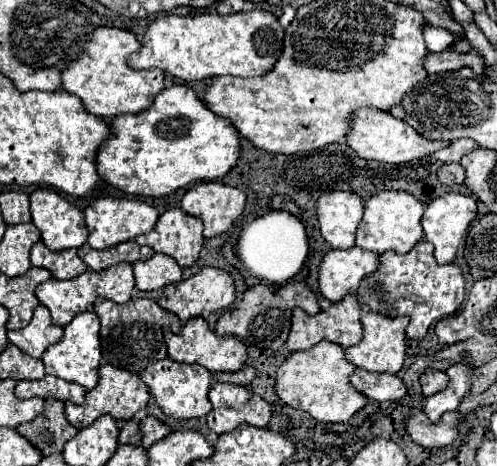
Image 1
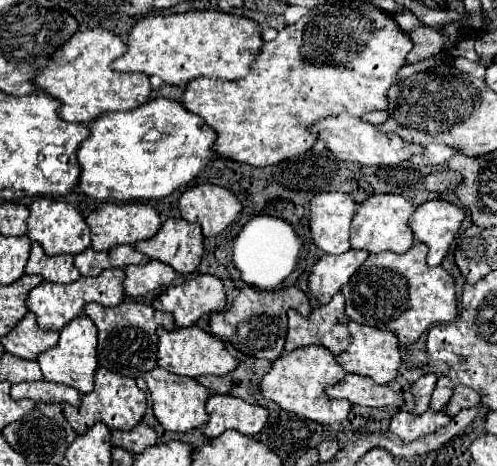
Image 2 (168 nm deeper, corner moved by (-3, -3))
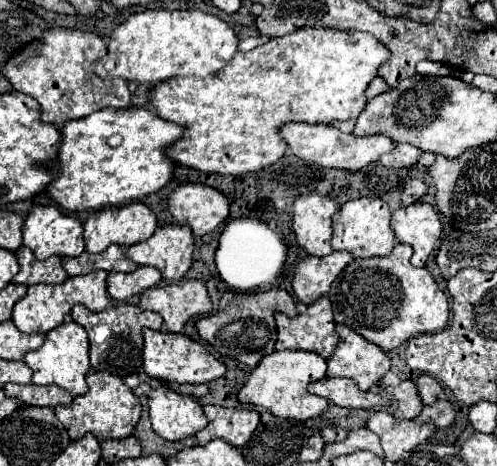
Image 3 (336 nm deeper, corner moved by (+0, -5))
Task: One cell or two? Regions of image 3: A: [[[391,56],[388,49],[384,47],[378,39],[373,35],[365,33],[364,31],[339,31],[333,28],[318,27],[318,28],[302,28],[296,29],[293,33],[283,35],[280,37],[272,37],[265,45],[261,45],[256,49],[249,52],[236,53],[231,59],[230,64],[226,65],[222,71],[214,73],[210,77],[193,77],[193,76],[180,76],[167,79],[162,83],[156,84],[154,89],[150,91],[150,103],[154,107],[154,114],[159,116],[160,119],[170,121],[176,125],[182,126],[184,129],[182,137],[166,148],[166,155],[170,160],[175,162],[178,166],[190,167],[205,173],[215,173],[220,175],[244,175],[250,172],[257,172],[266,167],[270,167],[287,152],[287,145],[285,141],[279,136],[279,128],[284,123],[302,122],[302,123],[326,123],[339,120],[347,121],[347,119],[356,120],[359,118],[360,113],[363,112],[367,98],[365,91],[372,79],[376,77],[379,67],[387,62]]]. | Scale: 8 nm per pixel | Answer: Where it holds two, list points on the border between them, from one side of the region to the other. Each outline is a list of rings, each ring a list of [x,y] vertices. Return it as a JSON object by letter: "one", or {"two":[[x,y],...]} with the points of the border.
{"A":"one"}

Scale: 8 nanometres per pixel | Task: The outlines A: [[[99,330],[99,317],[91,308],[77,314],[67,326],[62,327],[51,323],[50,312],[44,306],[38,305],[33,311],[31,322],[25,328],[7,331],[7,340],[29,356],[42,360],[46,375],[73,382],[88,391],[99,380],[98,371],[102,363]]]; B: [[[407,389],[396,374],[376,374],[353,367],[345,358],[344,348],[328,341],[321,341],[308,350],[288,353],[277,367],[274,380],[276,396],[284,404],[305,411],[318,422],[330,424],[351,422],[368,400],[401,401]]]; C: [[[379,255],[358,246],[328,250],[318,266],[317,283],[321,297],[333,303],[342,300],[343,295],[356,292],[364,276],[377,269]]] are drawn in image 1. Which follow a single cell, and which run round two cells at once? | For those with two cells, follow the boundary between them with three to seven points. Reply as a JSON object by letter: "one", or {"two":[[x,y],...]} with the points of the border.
{"A":{"two":[[64,327],[61,337],[44,350],[40,359]]},"B":{"two":[[354,367],[348,382],[368,399]]},"C":"one"}

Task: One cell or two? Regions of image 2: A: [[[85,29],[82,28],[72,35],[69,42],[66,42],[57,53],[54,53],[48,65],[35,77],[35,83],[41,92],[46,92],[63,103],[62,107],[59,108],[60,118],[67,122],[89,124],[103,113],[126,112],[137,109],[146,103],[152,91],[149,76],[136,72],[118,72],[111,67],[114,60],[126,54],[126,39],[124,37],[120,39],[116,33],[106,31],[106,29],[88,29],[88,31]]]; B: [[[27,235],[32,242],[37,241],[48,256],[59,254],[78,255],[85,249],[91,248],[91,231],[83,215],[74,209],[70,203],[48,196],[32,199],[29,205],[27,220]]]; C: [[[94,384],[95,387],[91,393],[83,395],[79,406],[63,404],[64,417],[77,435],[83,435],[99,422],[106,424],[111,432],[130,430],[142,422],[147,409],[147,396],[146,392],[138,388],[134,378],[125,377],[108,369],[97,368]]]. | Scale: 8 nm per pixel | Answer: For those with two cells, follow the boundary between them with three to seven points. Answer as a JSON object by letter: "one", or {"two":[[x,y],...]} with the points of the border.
{"A":"one","B":"one","C":"one"}

